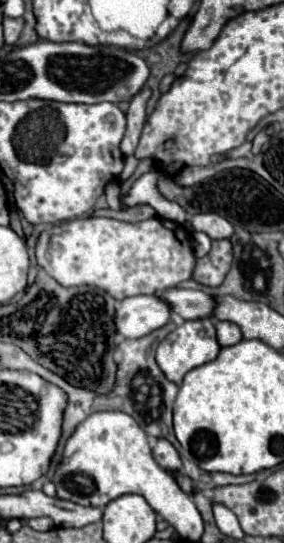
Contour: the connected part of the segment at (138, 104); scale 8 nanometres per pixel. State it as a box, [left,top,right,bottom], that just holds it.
[122,87,150,155]

